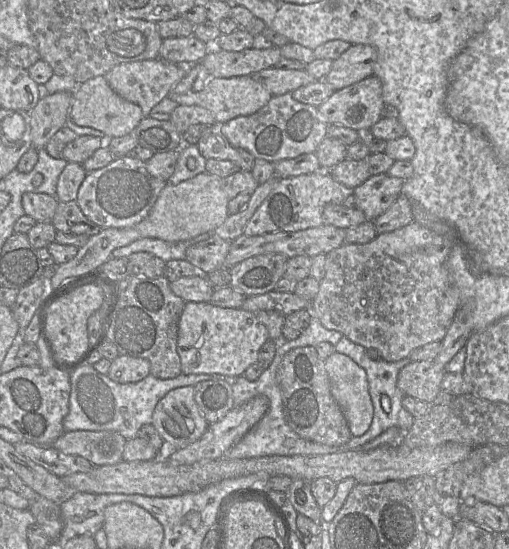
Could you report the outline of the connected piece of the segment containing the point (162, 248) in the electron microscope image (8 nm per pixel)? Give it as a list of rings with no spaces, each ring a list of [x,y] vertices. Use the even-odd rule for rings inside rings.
[[[143,238],[131,244],[115,249],[111,258],[129,257],[136,252],[149,252],[162,259],[164,262],[170,260],[186,259],[188,241],[169,243],[161,239]]]

